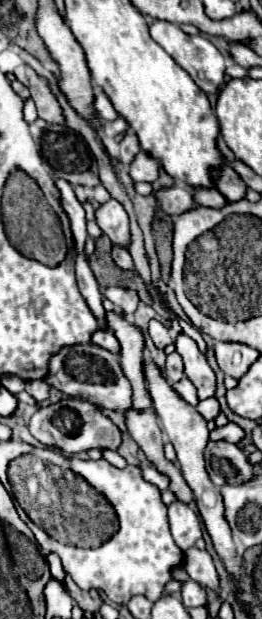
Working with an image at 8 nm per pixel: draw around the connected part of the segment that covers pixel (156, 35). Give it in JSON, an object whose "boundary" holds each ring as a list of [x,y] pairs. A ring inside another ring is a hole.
{"boundary":[[[155,20],[151,26],[151,36],[153,40],[181,66],[185,68],[191,78],[197,82],[197,86],[205,92],[205,94],[217,94],[221,90],[221,86],[225,84],[225,58],[223,54],[211,44],[211,40],[203,38],[201,34],[197,36],[189,36],[185,34],[177,24],[171,22],[163,22],[163,20]]]}

